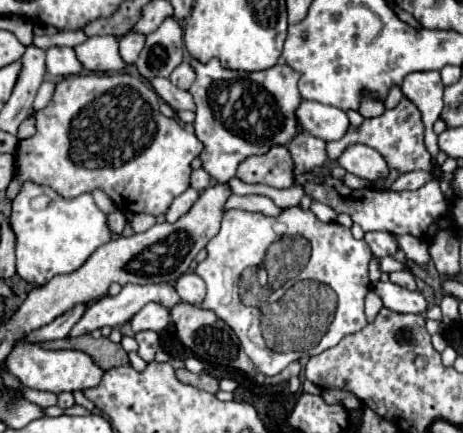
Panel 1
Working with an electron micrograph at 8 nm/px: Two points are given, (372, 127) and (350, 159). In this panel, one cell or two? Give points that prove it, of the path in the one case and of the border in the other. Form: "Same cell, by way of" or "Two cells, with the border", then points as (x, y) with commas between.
Two cells, with the border (335, 164), (335, 160), (343, 153), (343, 150), (347, 149), (347, 146), (365, 145), (382, 154), (390, 169)

